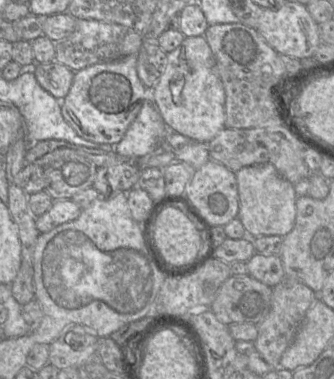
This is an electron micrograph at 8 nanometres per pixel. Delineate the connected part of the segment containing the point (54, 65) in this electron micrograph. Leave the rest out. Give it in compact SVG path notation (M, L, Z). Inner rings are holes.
M57 61L37 63L34 70L34 75L40 86L60 102L71 88L74 73L66 65Z

